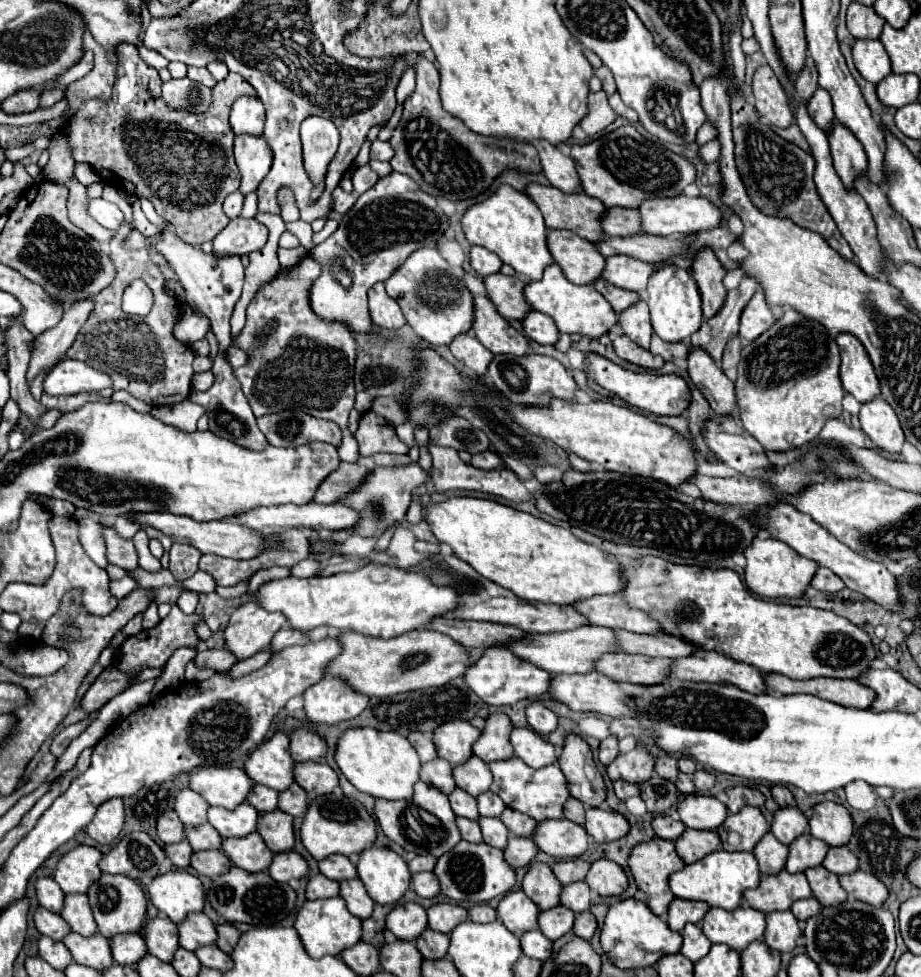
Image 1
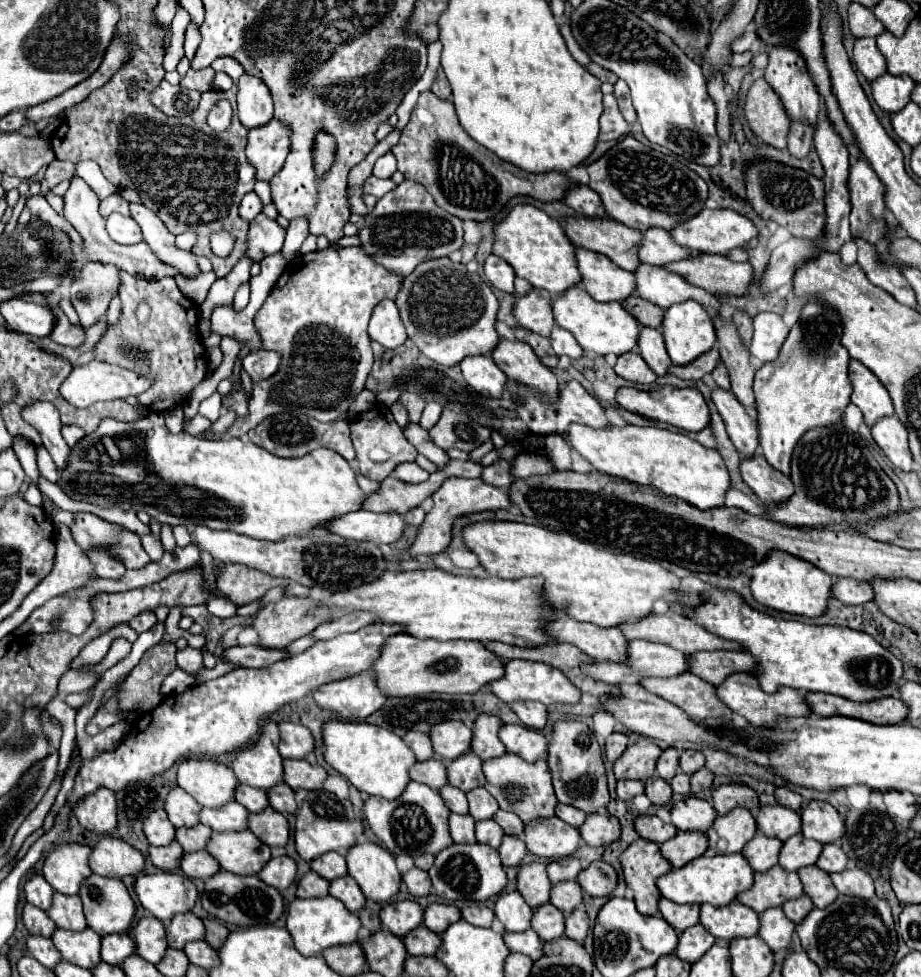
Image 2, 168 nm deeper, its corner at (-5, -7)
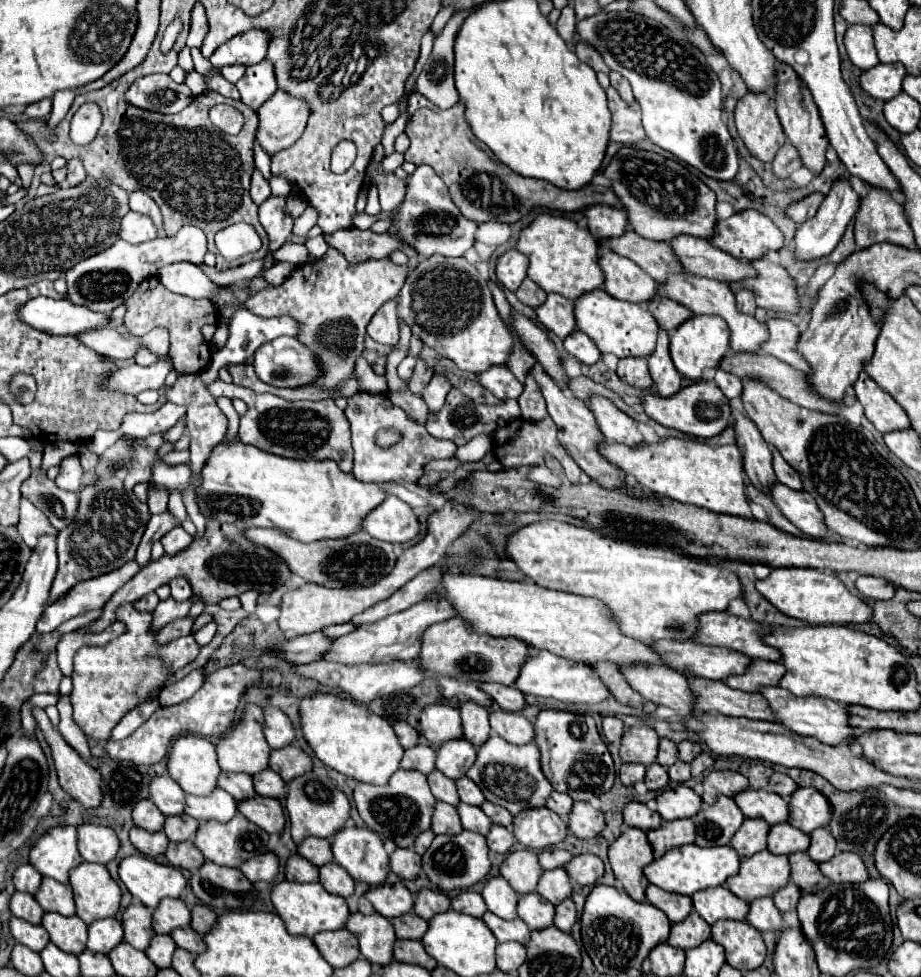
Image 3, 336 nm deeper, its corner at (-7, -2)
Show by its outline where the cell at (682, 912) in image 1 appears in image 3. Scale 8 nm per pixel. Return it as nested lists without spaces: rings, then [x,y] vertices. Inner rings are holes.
[[[653,884],[647,886],[645,896],[647,896],[647,902],[653,904],[655,908],[663,910],[673,924],[675,922],[681,922],[683,918],[687,918],[687,914],[693,910],[693,904],[691,904],[691,898],[689,896],[669,894],[669,892],[653,886]]]

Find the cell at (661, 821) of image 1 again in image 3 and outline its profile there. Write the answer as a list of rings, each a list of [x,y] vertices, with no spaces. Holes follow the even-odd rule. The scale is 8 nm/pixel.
[[[629,802],[623,810],[623,822],[627,826],[641,828],[647,832],[647,830],[655,830],[657,826],[661,826],[661,816],[653,810],[649,810],[641,802]]]

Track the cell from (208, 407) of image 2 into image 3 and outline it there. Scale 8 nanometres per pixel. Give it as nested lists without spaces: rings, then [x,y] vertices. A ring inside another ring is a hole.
[[[217,380],[209,386],[209,392],[229,398],[241,398],[249,408],[249,436],[243,436],[243,442],[257,446],[263,452],[277,454],[281,458],[293,460],[333,460],[345,474],[353,468],[353,448],[351,448],[351,434],[349,422],[339,410],[333,400],[321,402],[289,402],[273,394],[257,394],[249,388],[237,384],[225,384]]]

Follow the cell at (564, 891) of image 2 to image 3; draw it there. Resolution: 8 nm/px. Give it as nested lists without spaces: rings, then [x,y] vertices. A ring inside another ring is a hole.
[[[563,868],[545,870],[539,878],[537,892],[541,898],[549,900],[551,904],[557,904],[557,902],[565,900],[567,896],[571,896],[571,880],[567,878]]]

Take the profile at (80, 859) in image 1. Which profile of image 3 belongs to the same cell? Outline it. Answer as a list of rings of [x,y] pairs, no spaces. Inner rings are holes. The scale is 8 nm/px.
[[[49,828],[29,850],[29,862],[43,876],[55,878],[61,884],[69,882],[69,870],[83,862],[77,850],[77,828]]]

